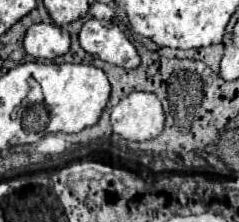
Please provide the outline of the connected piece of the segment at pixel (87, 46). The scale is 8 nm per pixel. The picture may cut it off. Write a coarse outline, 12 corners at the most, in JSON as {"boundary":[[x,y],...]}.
{"boundary":[[88,19],[86,53],[124,69],[140,65],[136,47],[112,21]]}

